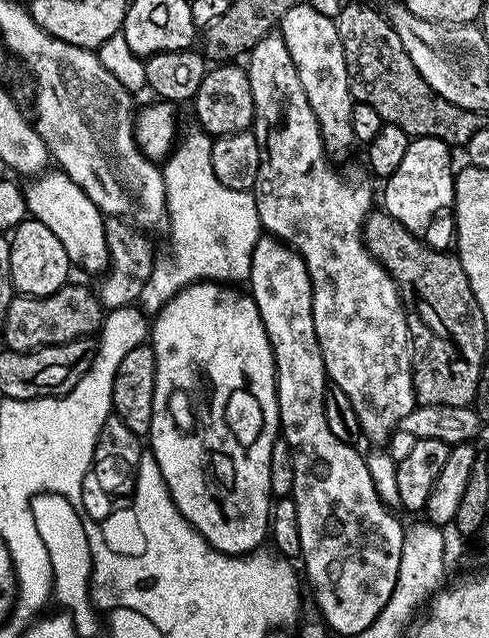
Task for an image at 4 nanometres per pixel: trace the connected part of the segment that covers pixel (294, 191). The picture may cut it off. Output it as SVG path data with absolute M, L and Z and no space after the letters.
M280 33L262 38L250 50L245 64L250 82L254 115L252 130L260 145L260 173L256 173L253 195L259 211L261 230L281 239L287 247L301 257L312 281L312 317L316 321L316 337L324 357L329 382L348 395L352 408L359 418L361 434L374 445L382 445L397 425L416 406L414 398L414 364L410 346L410 330L406 324L406 308L398 296L398 286L385 267L379 265L368 253L362 240L362 226L369 217L376 195L366 183L345 179L330 164L322 140L316 114L308 103L308 96L301 85L300 73L288 53L288 45Z

